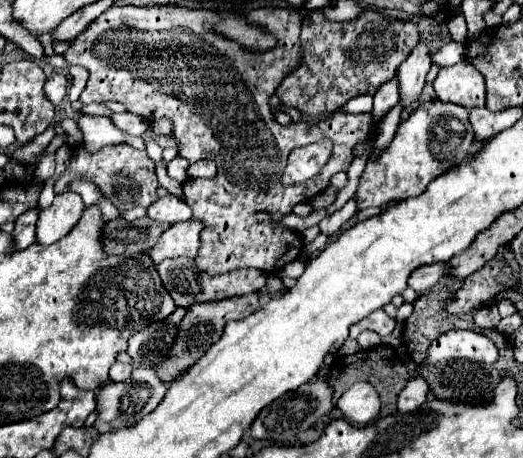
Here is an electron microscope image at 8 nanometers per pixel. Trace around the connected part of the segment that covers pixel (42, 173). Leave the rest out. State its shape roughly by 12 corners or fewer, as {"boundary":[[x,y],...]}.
{"boundary":[[54,153],[37,164],[36,175],[46,181],[54,175]]}

